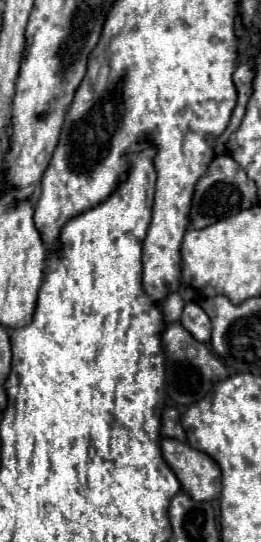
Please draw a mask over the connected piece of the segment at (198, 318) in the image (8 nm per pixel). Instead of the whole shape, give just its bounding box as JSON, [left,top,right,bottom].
[181,303,211,343]

